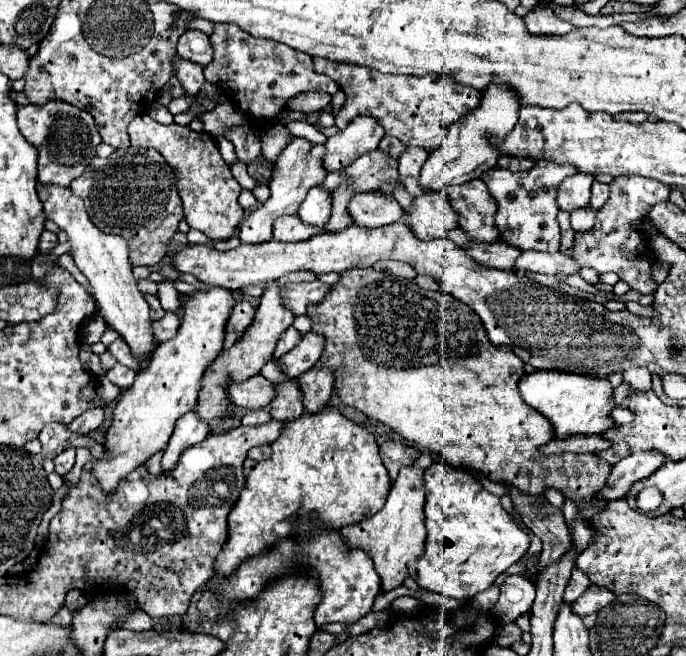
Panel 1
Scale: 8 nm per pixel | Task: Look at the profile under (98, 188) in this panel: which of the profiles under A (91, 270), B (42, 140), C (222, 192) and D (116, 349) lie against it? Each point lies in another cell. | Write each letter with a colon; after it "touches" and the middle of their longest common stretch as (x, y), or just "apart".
A: touches (99, 227)
B: touches (83, 171)
C: touches (172, 171)
D: apart

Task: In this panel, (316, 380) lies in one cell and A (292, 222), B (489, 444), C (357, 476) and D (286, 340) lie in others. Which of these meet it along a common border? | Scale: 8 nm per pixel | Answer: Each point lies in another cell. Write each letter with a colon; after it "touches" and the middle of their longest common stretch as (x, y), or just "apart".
A: apart
B: touches (332, 371)
C: touches (317, 411)
D: apart

